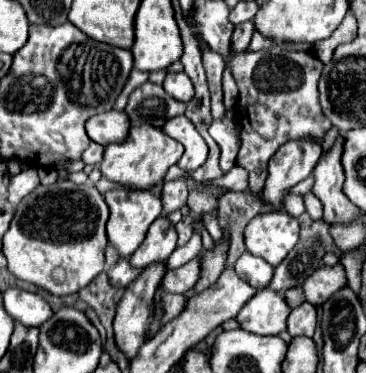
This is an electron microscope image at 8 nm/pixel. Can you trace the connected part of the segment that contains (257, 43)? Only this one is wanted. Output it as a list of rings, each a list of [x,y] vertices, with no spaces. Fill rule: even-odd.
[[[256,32],[256,34],[252,36],[252,42],[250,42],[250,46],[248,46],[248,52],[266,50],[266,48],[270,48],[270,46],[274,46],[274,42],[270,42],[270,40],[268,40],[268,38],[264,38],[260,32]]]

